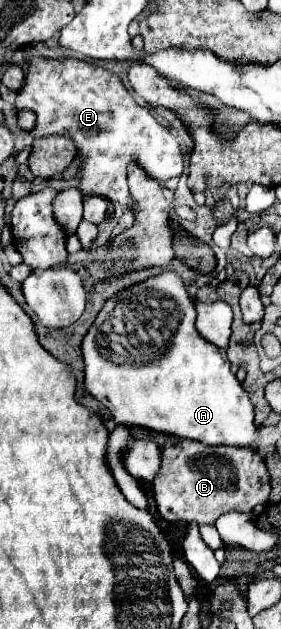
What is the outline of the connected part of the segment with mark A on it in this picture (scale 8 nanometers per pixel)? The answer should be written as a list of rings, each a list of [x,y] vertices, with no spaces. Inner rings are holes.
[[[161,273],[157,277],[151,277],[143,283],[137,283],[121,293],[117,293],[115,297],[111,297],[103,309],[99,311],[95,323],[91,325],[89,333],[85,335],[83,339],[83,359],[85,359],[85,389],[97,399],[101,401],[113,415],[113,419],[119,423],[119,425],[129,425],[129,427],[147,427],[147,429],[153,429],[157,433],[167,433],[167,435],[175,435],[175,437],[181,437],[181,439],[193,439],[193,441],[199,441],[203,445],[227,445],[227,447],[251,447],[255,441],[257,441],[257,425],[253,421],[253,403],[247,395],[247,391],[243,389],[241,381],[235,377],[235,373],[231,373],[231,363],[227,361],[225,357],[225,351],[215,347],[213,343],[205,341],[197,329],[195,329],[195,305],[191,303],[187,291],[185,291],[185,285],[183,281],[175,275],[175,273]]]

